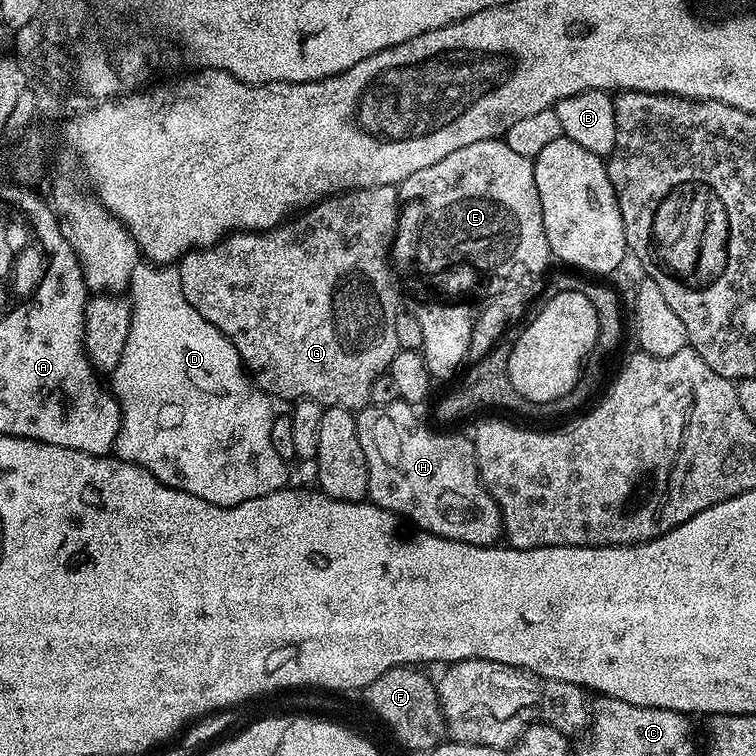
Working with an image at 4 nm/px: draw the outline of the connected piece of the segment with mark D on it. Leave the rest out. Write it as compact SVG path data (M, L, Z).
M142 262L134 266L126 292L132 306L130 332L126 334L122 358L110 373L110 391L120 404L115 455L154 474L166 486L223 508L285 487L289 483L289 465L278 458L270 442L273 401L248 375L232 343L186 302L179 271L172 266Z

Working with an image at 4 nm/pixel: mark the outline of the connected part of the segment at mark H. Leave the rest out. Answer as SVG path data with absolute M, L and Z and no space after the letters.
M395 400L386 406L377 404L365 406L355 413L356 425L358 426L358 442L362 442L362 454L366 454L366 466L368 467L368 496L371 503L377 504L388 512L393 512L395 516L403 518L409 525L415 526L421 532L432 532L436 536L441 536L447 540L461 540L467 544L487 544L489 546L497 543L496 539L501 539L504 530L504 519L500 513L500 508L496 504L496 499L492 497L484 488L480 481L480 474L476 471L476 451L471 439L465 436L447 436L444 432L431 432L422 421L416 417L417 409L411 404L404 403L403 400Z

